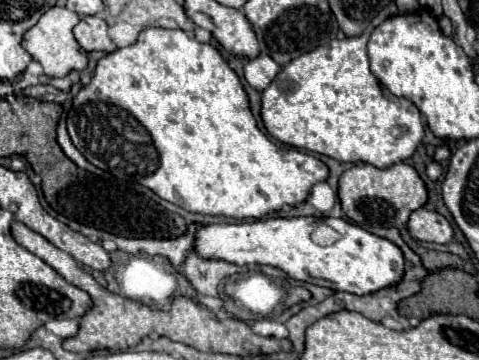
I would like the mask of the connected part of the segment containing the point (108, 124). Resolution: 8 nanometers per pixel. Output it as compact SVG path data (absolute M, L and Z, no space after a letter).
M146 27L136 43L132 43L130 47L122 47L116 49L112 53L106 53L98 63L96 69L92 73L92 81L82 87L76 97L72 99L72 107L66 115L66 127L68 127L68 135L74 143L74 147L98 169L104 169L108 173L112 173L118 179L124 181L134 181L140 183L148 189L152 189L160 199L166 199L186 211L194 211L194 213L202 213L202 215L224 215L224 217L234 217L234 219L260 219L272 211L280 211L282 205L294 205L298 201L304 201L312 189L314 183L318 181L326 181L328 177L328 167L308 155L302 153L294 147L286 147L280 145L272 139L268 139L256 125L250 105L248 105L248 97L242 89L242 83L238 79L238 75L228 67L228 63L222 59L222 55L218 53L216 47L206 45L206 43L198 43L194 37L186 35L182 29L162 29L162 27Z

